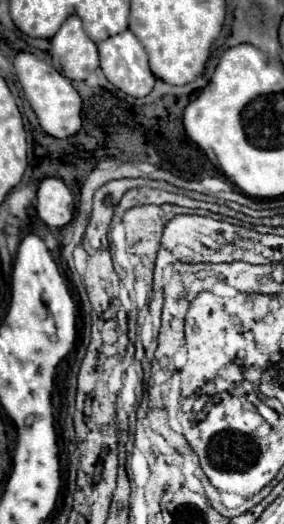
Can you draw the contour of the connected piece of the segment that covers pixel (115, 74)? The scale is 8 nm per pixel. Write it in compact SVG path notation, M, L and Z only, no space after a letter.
M126 30L98 44L104 76L122 92L144 98L152 92L156 78L148 68L148 56L136 36Z

